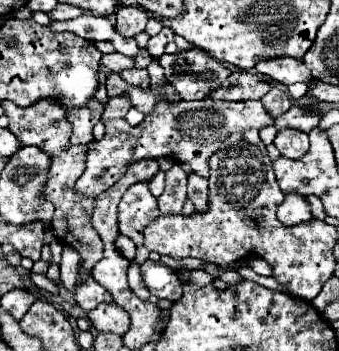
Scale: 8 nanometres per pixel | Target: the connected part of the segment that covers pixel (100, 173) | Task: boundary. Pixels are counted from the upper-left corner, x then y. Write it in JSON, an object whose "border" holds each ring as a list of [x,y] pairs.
{"border":[[[160,101],[156,111],[146,115],[144,123],[138,127],[130,127],[124,119],[112,119],[106,121],[106,135],[100,141],[88,143],[86,151],[86,169],[76,181],[76,191],[86,197],[98,197],[110,185],[126,173],[126,169],[142,159],[160,159],[168,157],[174,163],[188,163],[192,171],[200,177],[208,177],[208,159],[220,143],[232,135],[232,133],[244,133],[248,129],[262,129],[268,125],[274,125],[274,117],[262,107],[262,101],[240,101],[240,103],[228,103],[228,101],[180,101],[180,103],[168,103]]]}

